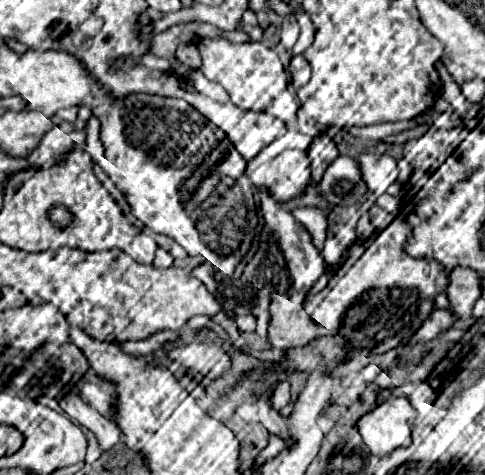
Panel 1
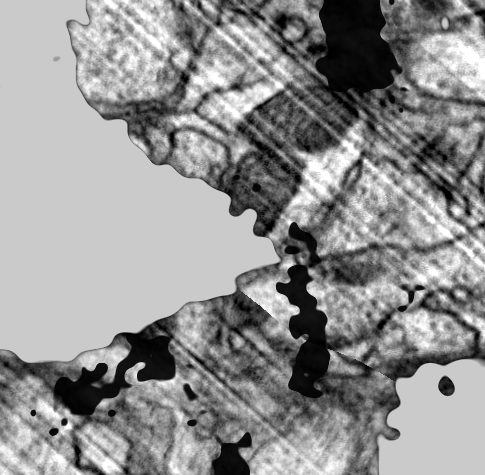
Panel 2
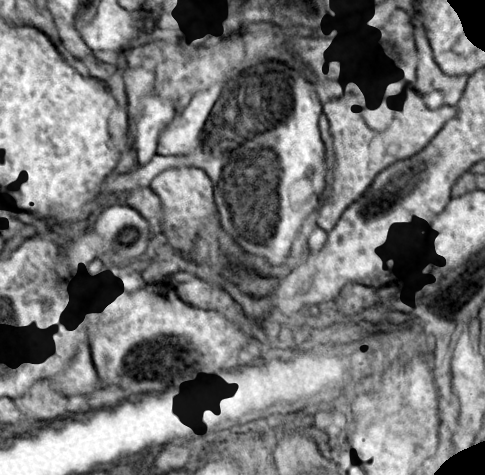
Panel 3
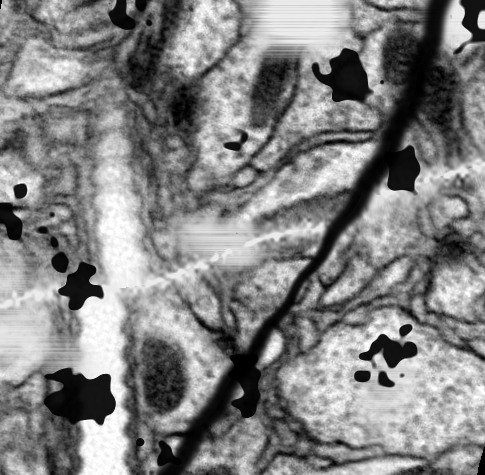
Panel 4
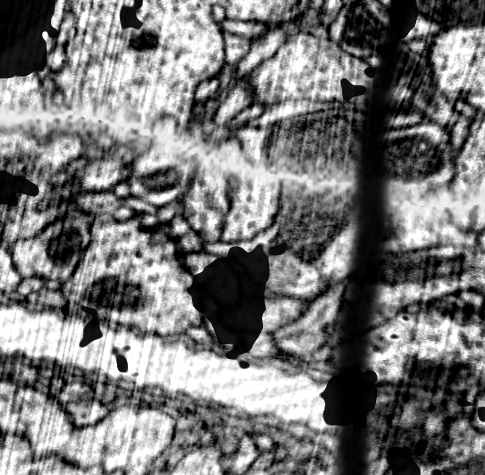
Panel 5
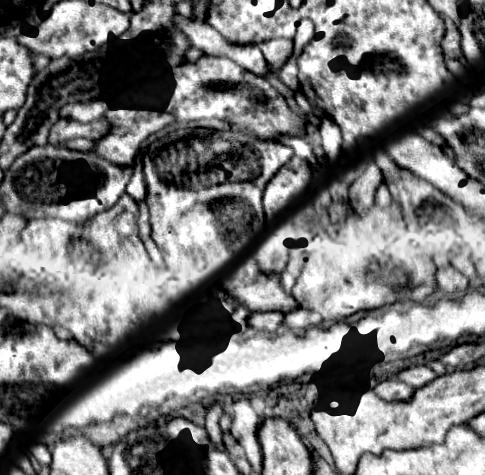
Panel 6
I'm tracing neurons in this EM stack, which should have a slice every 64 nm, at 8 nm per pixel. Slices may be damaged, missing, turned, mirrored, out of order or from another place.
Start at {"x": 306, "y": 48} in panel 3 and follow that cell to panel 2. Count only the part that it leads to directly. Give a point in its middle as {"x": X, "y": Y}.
{"x": 417, "y": 132}

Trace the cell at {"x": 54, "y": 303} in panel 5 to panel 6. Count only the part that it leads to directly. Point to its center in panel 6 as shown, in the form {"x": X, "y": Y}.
{"x": 450, "y": 281}

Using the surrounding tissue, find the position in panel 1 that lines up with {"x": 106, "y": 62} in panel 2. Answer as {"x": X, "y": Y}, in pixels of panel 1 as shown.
{"x": 374, "y": 84}

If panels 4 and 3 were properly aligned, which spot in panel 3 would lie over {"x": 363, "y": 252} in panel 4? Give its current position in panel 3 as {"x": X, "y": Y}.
{"x": 173, "y": 103}

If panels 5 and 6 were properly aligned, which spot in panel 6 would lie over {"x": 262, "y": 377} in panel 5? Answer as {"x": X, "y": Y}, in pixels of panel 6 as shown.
{"x": 234, "y": 351}

